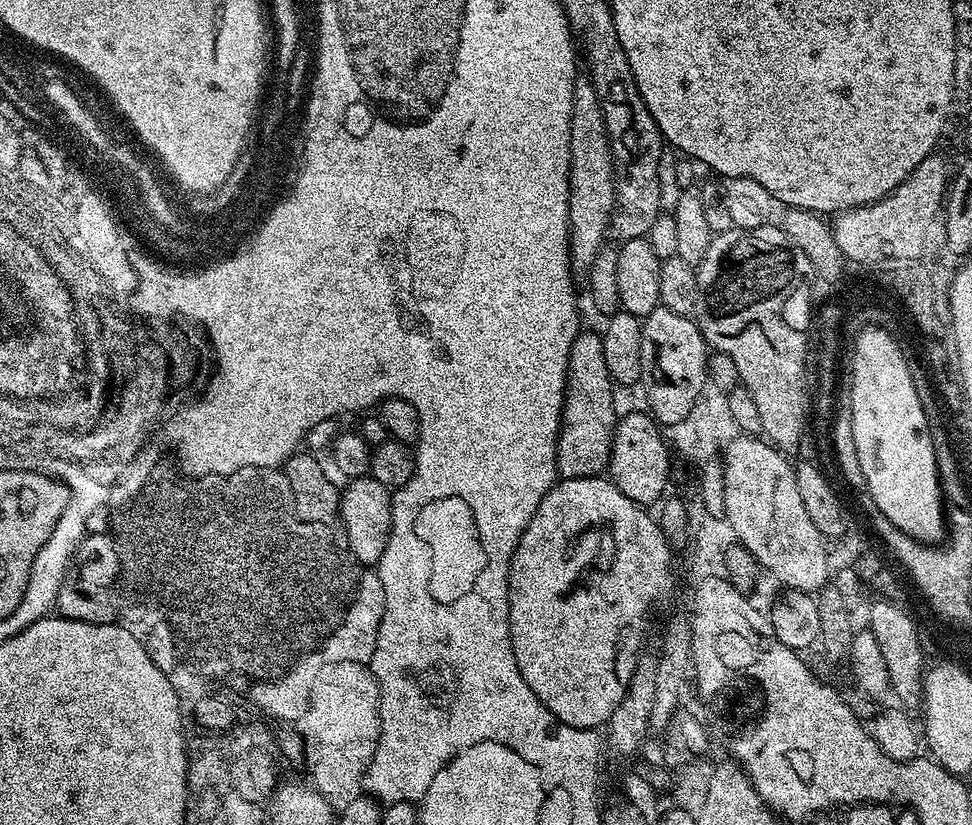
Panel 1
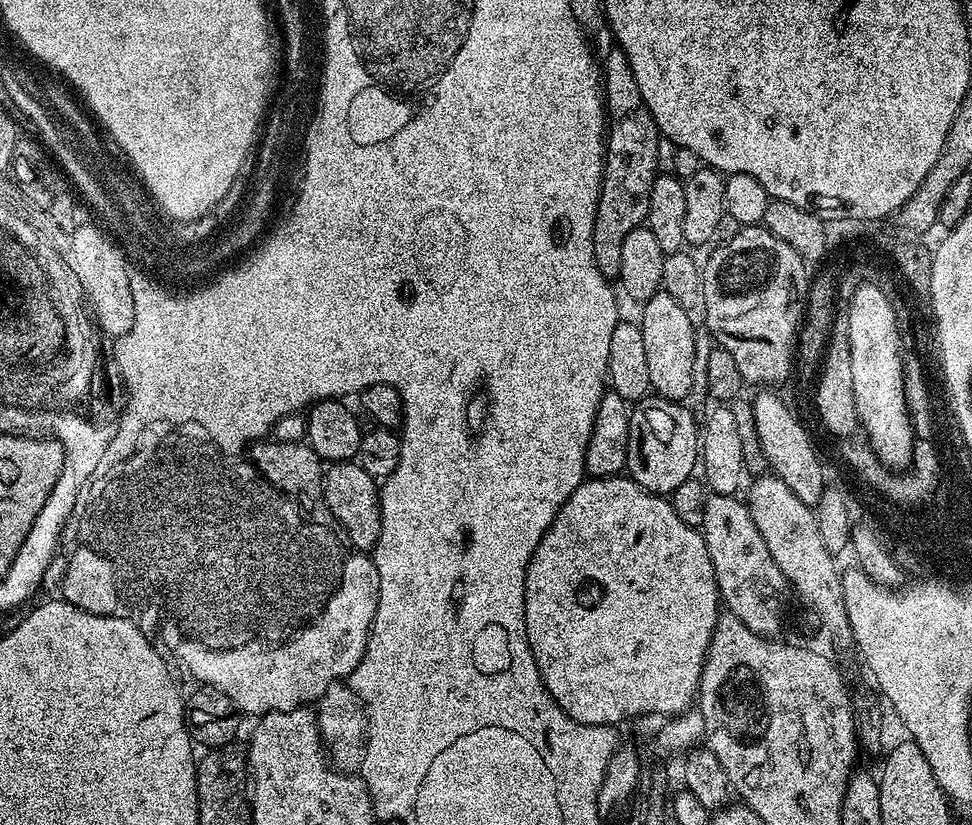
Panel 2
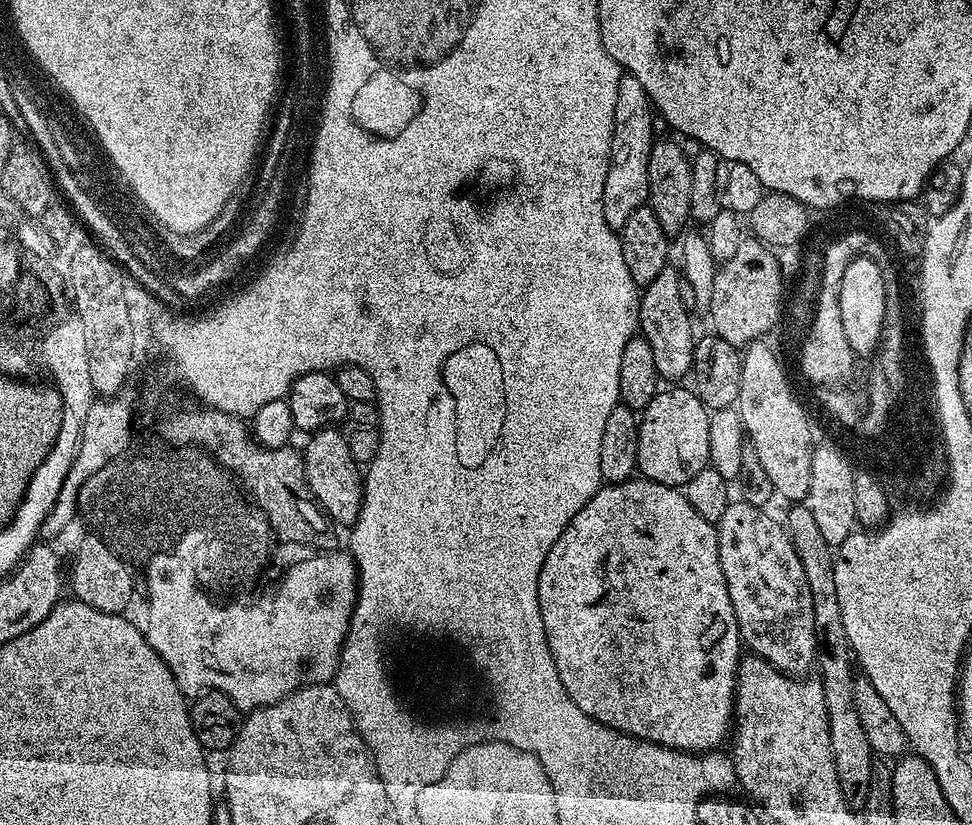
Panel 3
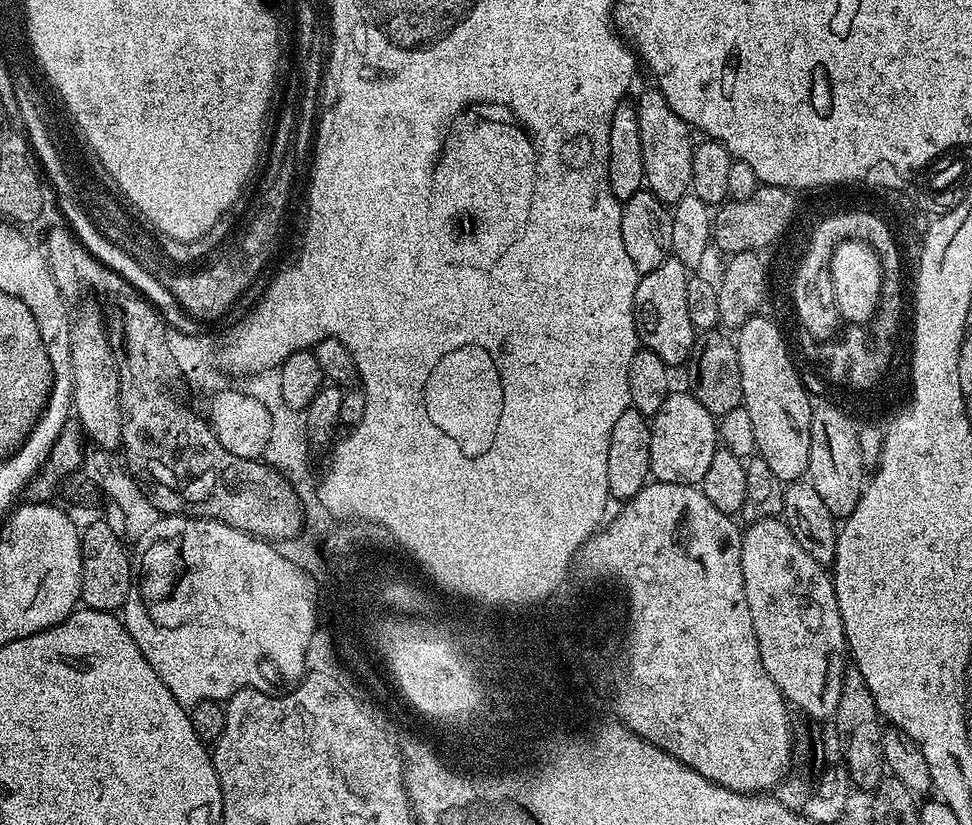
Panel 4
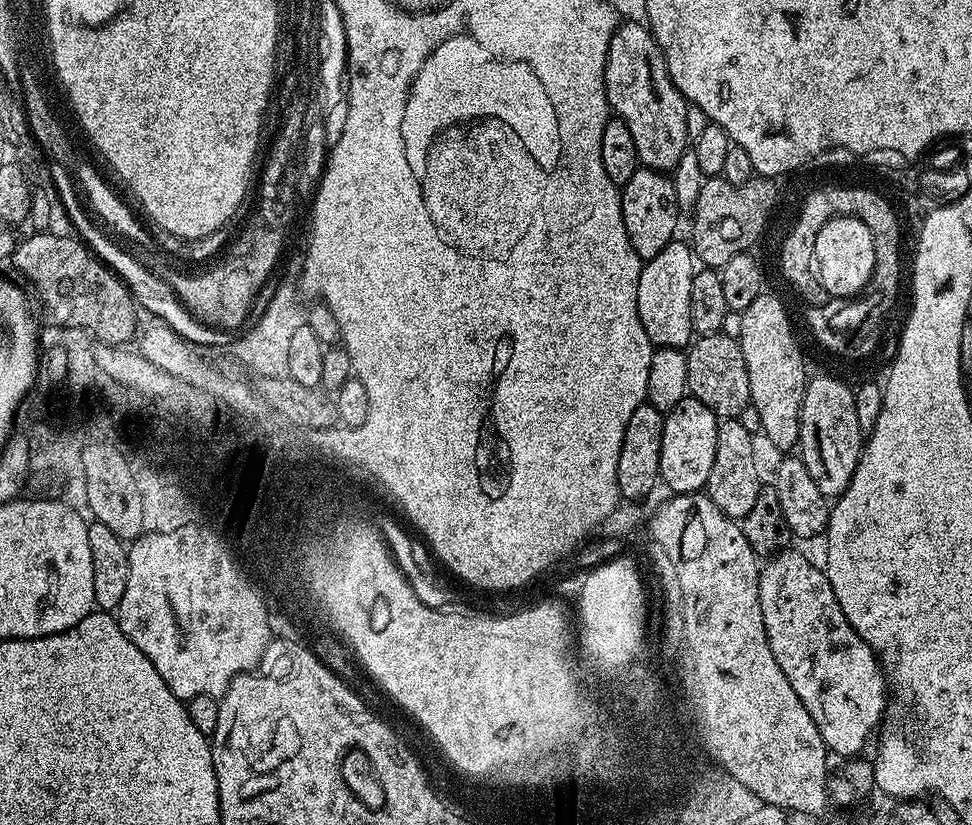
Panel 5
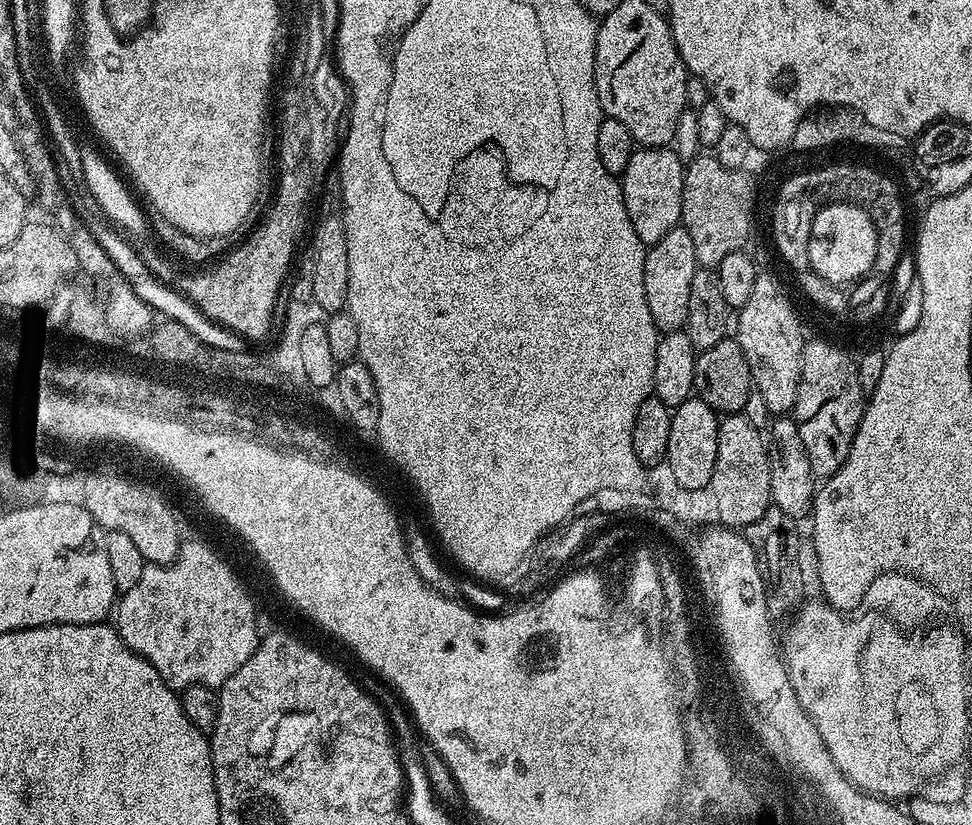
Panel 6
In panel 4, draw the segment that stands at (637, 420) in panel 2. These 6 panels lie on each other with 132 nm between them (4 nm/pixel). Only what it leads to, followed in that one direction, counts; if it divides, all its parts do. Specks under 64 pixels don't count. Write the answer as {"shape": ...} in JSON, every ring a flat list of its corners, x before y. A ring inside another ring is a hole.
{"shape":[[676,390,669,391,666,402,662,402,662,410,658,410,656,416,651,417,652,433,650,434,650,476,653,481,662,484,691,484,693,486,699,485,704,479,706,470,710,470,710,461,714,459,714,454,718,447,718,420,717,417,710,414,710,410,706,410,706,406,702,406,702,402,698,402,698,398,692,395,691,391,684,390,684,392,676,392]]}

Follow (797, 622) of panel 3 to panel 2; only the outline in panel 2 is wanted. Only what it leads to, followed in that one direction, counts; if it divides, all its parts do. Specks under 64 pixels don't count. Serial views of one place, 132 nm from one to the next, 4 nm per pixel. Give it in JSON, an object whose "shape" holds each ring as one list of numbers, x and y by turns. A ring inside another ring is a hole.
{"shape":[[709,494,699,529,704,534,710,562,715,565,716,585,723,607,754,630,754,634,776,638,784,624,784,603,788,600,790,585,771,557,749,505,738,499,735,495]]}

